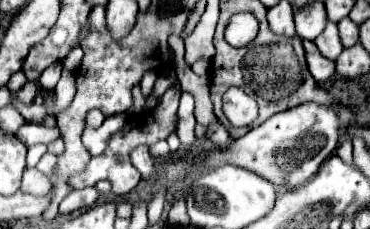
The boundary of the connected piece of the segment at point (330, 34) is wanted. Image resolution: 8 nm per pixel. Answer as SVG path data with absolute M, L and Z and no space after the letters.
M328 22L326 28L324 28L324 34L320 34L320 38L314 40L314 44L318 46L320 54L330 58L330 60L336 60L340 50L344 48L340 38L338 38L338 26L334 22Z

